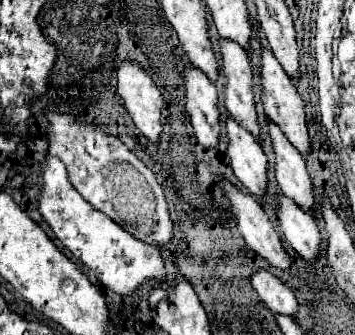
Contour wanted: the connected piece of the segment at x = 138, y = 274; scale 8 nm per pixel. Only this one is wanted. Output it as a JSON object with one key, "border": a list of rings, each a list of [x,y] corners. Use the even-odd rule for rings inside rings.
{"border":[[[47,156],[43,168],[43,192],[39,196],[41,216],[51,226],[55,236],[63,242],[63,246],[71,250],[77,260],[89,266],[89,270],[95,272],[105,288],[113,290],[119,296],[131,296],[143,284],[151,280],[163,282],[167,278],[159,248],[131,238],[131,234],[123,232],[117,222],[107,218],[103,212],[97,212],[87,200],[83,200],[83,196],[71,186],[67,170],[63,162],[59,162],[59,158]]]}

